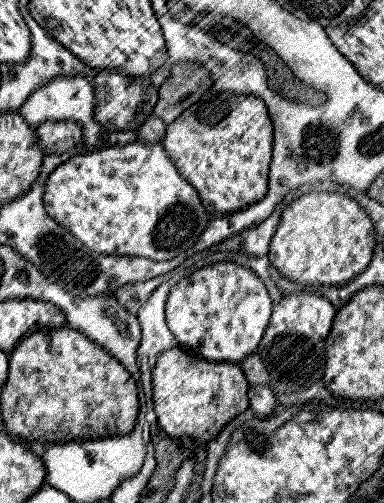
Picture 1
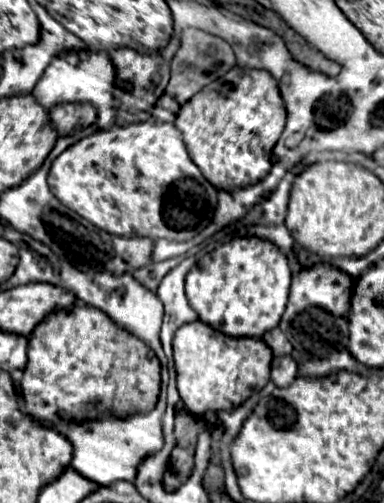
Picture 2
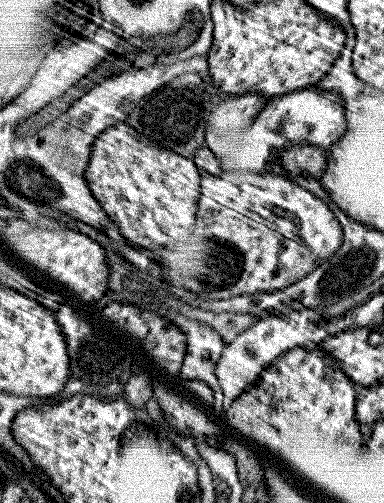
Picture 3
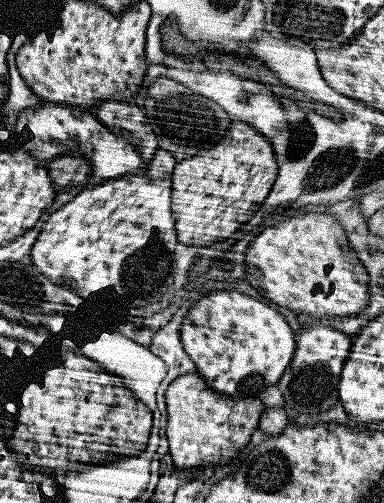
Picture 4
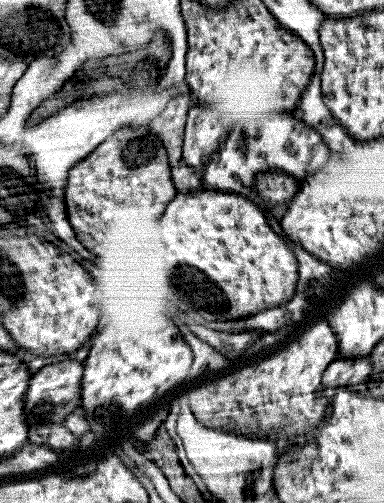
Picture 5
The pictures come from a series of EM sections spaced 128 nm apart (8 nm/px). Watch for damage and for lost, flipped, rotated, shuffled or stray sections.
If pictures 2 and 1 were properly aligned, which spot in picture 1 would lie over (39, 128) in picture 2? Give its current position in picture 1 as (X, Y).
(27, 142)

